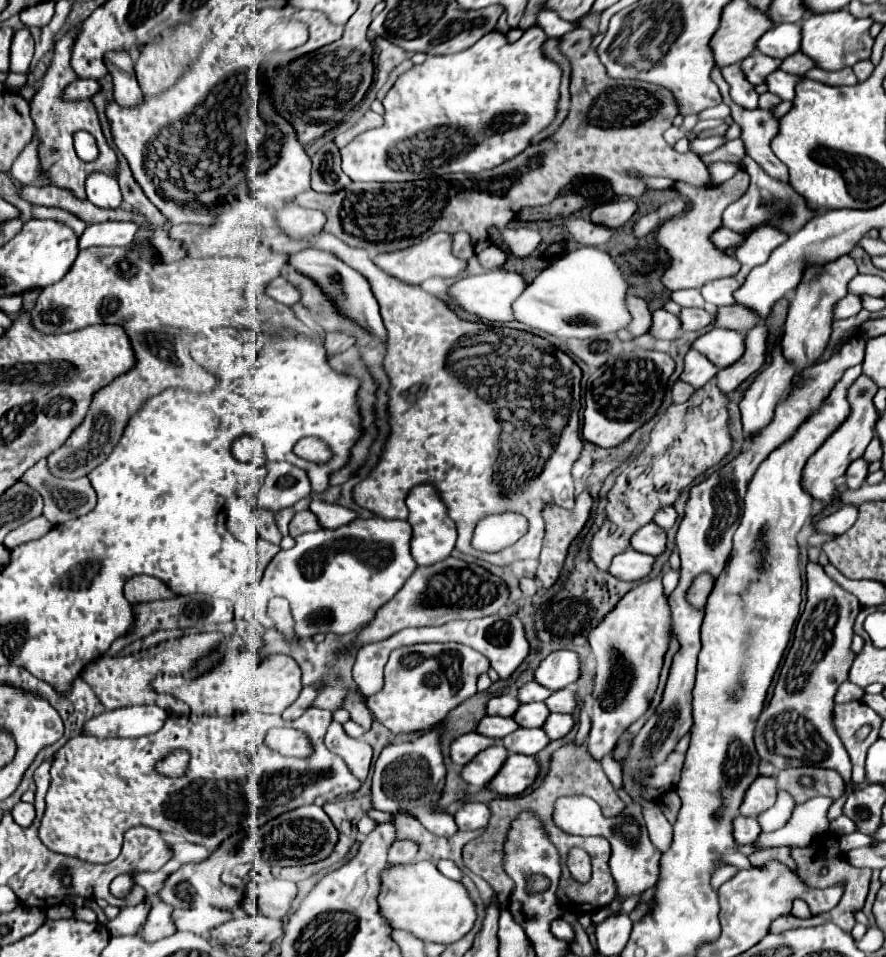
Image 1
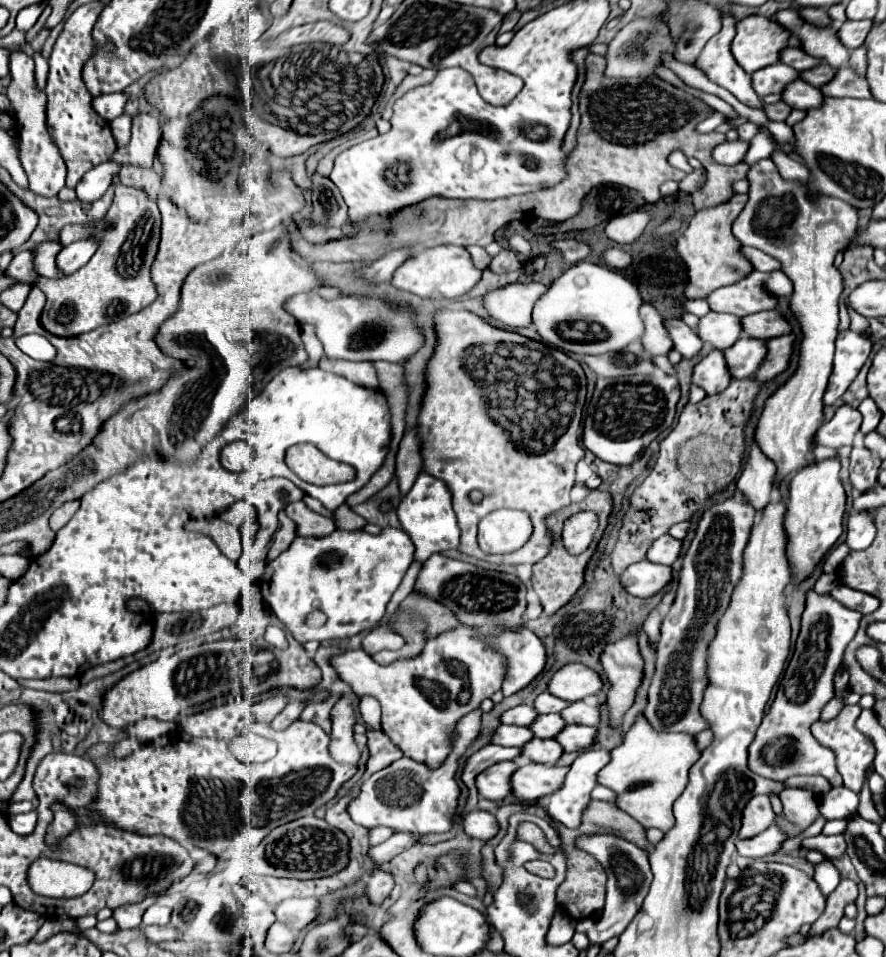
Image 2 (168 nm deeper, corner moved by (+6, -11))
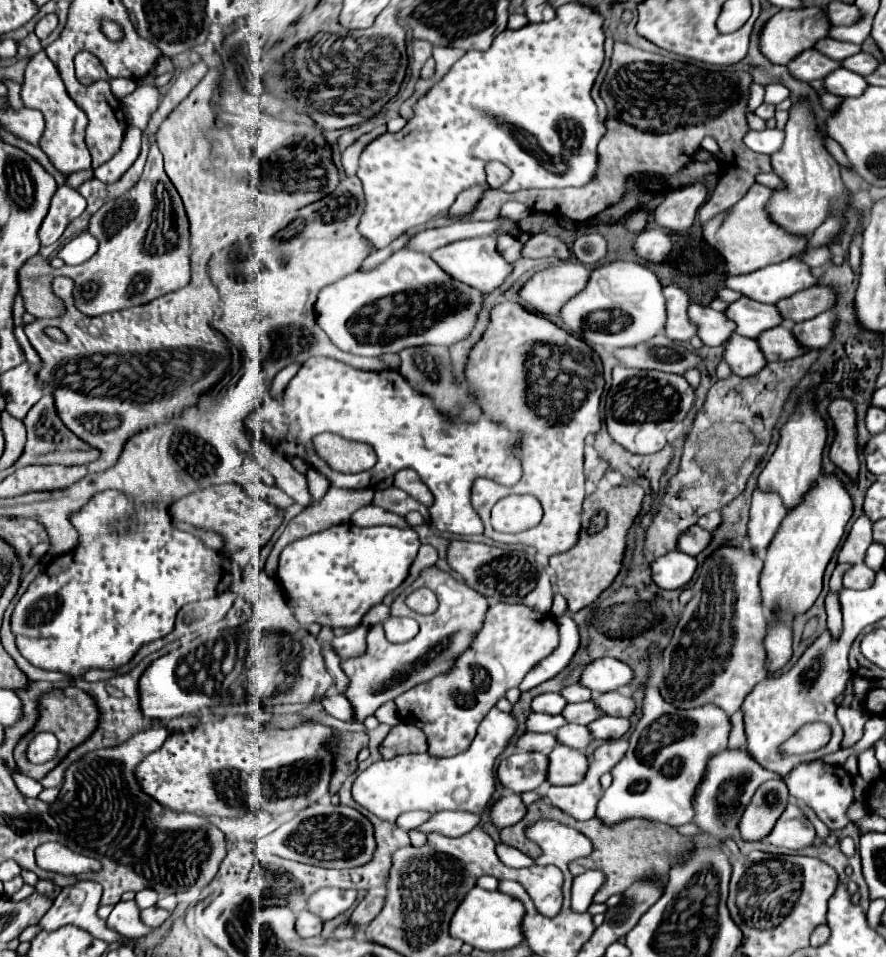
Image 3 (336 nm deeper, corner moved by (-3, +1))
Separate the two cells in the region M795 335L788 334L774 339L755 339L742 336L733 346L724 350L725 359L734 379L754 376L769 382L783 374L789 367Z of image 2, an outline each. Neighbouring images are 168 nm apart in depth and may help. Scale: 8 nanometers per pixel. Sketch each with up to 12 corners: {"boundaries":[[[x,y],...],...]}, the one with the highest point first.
{"boundaries":[[[794,334],[769,339],[754,377],[769,382],[789,367]],[[743,335],[724,355],[734,379],[754,376],[768,340]]]}

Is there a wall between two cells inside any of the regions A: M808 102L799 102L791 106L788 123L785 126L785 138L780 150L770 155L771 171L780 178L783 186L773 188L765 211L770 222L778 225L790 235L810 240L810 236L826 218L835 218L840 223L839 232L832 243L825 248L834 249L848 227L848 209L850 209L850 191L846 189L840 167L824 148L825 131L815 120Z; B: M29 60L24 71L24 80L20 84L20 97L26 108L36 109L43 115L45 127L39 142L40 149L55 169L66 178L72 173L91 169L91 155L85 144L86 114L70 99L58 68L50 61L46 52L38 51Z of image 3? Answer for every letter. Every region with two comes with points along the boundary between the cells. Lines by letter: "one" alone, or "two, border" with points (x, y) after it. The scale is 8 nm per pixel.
A: one
B: one

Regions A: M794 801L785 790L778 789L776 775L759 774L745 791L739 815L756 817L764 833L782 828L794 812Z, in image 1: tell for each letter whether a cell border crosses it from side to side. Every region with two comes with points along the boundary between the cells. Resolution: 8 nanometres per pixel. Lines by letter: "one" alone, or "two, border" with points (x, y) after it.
A: two, border (778, 789), (774, 802), (755, 816)

